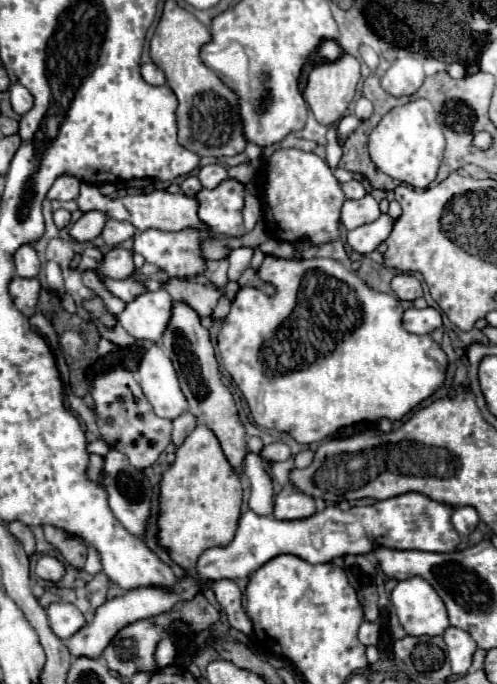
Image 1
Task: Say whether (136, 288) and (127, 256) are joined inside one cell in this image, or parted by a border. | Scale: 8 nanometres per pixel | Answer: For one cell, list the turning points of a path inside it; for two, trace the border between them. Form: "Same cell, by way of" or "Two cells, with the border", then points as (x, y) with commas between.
Two cells, with the border (99, 268), (102, 271), (102, 274), (112, 277), (114, 280), (128, 279), (131, 276)

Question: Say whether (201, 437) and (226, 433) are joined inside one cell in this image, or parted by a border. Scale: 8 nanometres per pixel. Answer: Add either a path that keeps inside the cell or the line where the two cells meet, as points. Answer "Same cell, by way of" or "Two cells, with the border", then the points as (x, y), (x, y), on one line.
Two cells, with the border (198, 424), (204, 425), (215, 434), (225, 457), (233, 466), (233, 469), (239, 472)

